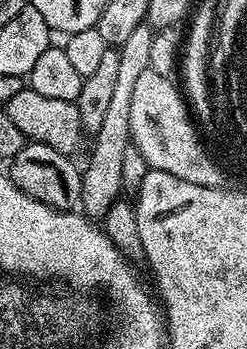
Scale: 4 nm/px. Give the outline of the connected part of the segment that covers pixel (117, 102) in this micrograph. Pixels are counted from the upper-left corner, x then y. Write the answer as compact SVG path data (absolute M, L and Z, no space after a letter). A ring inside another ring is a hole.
M144 23L129 34L129 39L125 39L123 45L118 46L117 83L109 107L105 111L105 119L101 122L99 130L93 134L95 147L91 151L91 158L88 159L87 166L84 164L81 169L83 175L81 209L92 219L104 217L112 203L120 200L124 192L121 166L125 159L125 151L132 148L129 131L129 99L133 99L133 86L137 83L137 78L149 68L149 50L152 44L153 30L150 25Z

